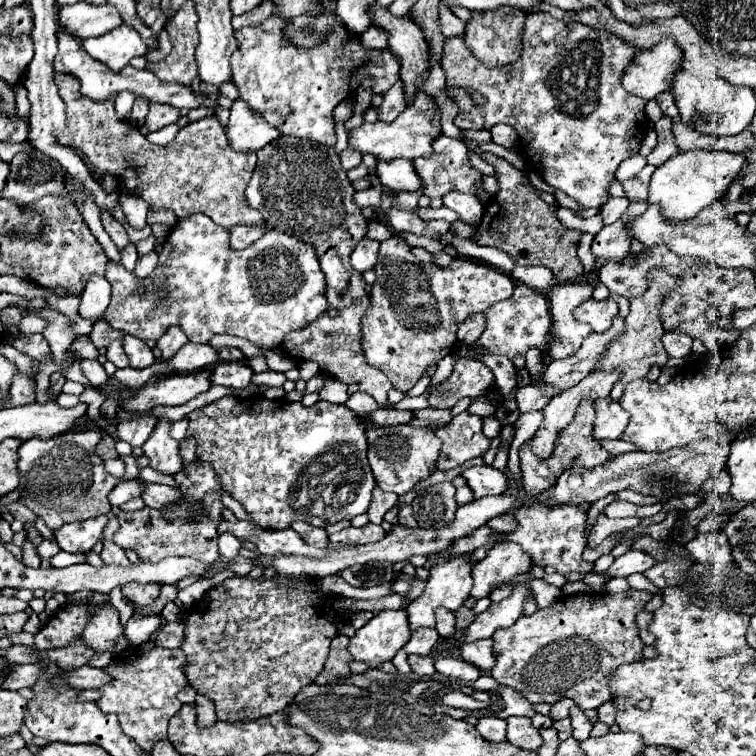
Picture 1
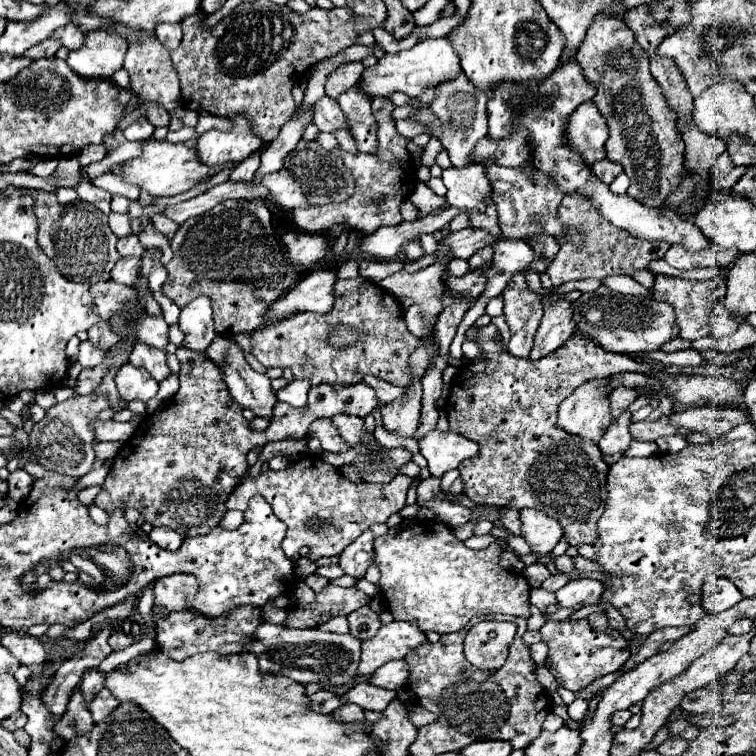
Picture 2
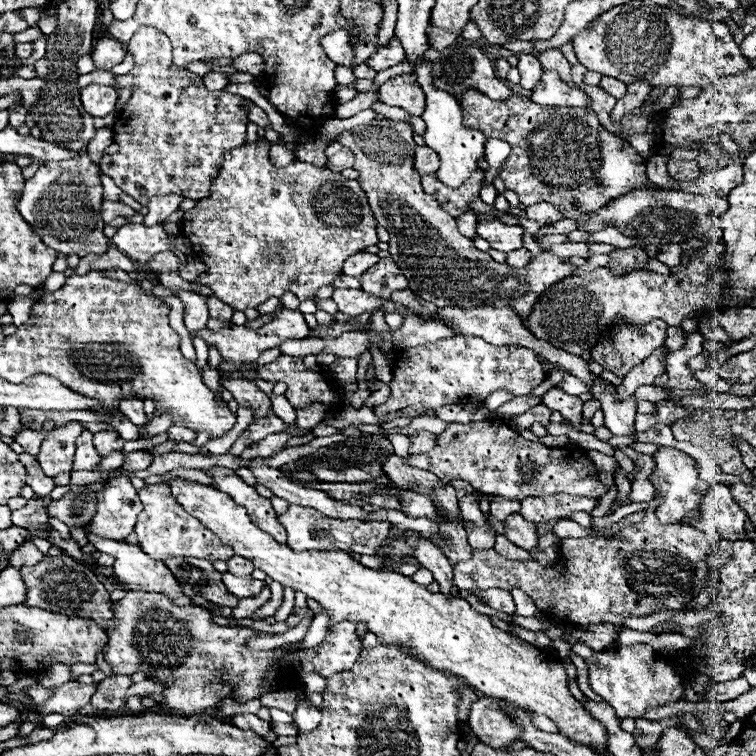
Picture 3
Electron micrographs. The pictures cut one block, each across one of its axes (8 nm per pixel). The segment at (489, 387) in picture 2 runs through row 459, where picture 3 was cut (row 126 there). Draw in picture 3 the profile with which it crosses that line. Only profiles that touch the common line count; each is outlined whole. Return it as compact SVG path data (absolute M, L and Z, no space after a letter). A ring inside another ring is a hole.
M466 90L462 94L462 114L466 126L476 126L488 138L506 140L512 146L510 156L500 172L508 190L520 196L522 206L532 202L552 202L564 218L582 218L584 214L596 212L606 206L606 202L618 198L632 190L632 186L642 186L648 182L646 160L622 138L604 130L592 110L572 110L568 106L536 106L528 96L516 94L510 100L490 100L478 90Z

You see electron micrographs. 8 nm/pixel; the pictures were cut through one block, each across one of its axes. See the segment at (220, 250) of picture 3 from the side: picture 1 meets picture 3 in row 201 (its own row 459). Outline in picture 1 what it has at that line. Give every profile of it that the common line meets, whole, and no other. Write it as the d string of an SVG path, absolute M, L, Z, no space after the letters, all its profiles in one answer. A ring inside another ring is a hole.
M226 396L190 412L188 418L188 434L196 438L198 460L208 462L216 470L222 488L246 508L260 528L284 530L290 528L294 520L326 528L328 524L352 520L356 514L368 512L376 482L372 482L372 470L366 458L366 428L346 406L318 400L314 406L304 408L300 402L288 402L286 398L266 400L262 396Z

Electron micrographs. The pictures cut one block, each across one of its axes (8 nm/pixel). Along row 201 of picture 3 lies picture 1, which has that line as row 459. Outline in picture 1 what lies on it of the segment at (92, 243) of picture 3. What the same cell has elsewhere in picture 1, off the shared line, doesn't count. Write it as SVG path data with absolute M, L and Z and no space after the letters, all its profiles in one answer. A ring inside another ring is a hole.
M72 430L50 440L32 438L18 448L20 502L42 516L50 530L72 520L88 520L110 512L108 492L120 482L104 470L102 458L94 452L104 430Z

